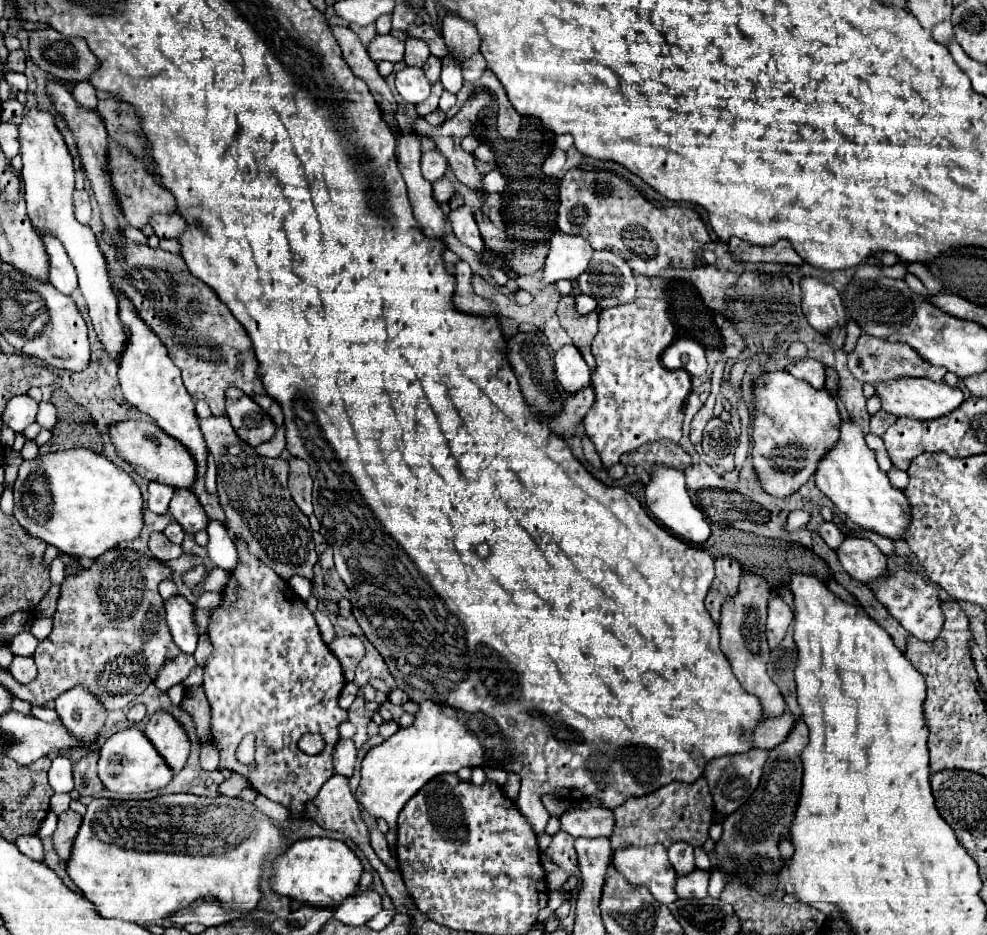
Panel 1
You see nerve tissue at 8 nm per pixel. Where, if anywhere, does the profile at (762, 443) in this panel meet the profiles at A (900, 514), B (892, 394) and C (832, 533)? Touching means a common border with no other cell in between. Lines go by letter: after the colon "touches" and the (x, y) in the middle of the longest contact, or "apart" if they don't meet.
A: touches (828, 449)
B: apart
C: apart

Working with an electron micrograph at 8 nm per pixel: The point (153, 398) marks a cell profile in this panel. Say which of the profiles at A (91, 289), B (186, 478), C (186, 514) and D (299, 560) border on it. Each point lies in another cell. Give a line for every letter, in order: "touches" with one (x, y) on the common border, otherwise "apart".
A: touches (125, 325)
B: touches (179, 443)
C: touches (199, 503)
D: touches (203, 435)

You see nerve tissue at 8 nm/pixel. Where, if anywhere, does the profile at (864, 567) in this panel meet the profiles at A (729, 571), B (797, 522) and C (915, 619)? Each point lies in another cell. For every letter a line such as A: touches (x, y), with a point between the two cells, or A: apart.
A: apart
B: apart
C: touches (878, 576)

